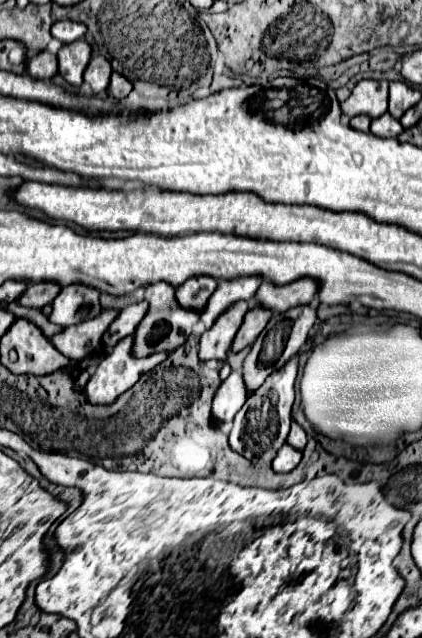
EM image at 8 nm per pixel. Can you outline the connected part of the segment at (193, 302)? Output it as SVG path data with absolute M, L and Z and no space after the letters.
M189 279L179 287L177 299L185 309L193 309L197 313L203 313L209 297L217 289L215 279Z

